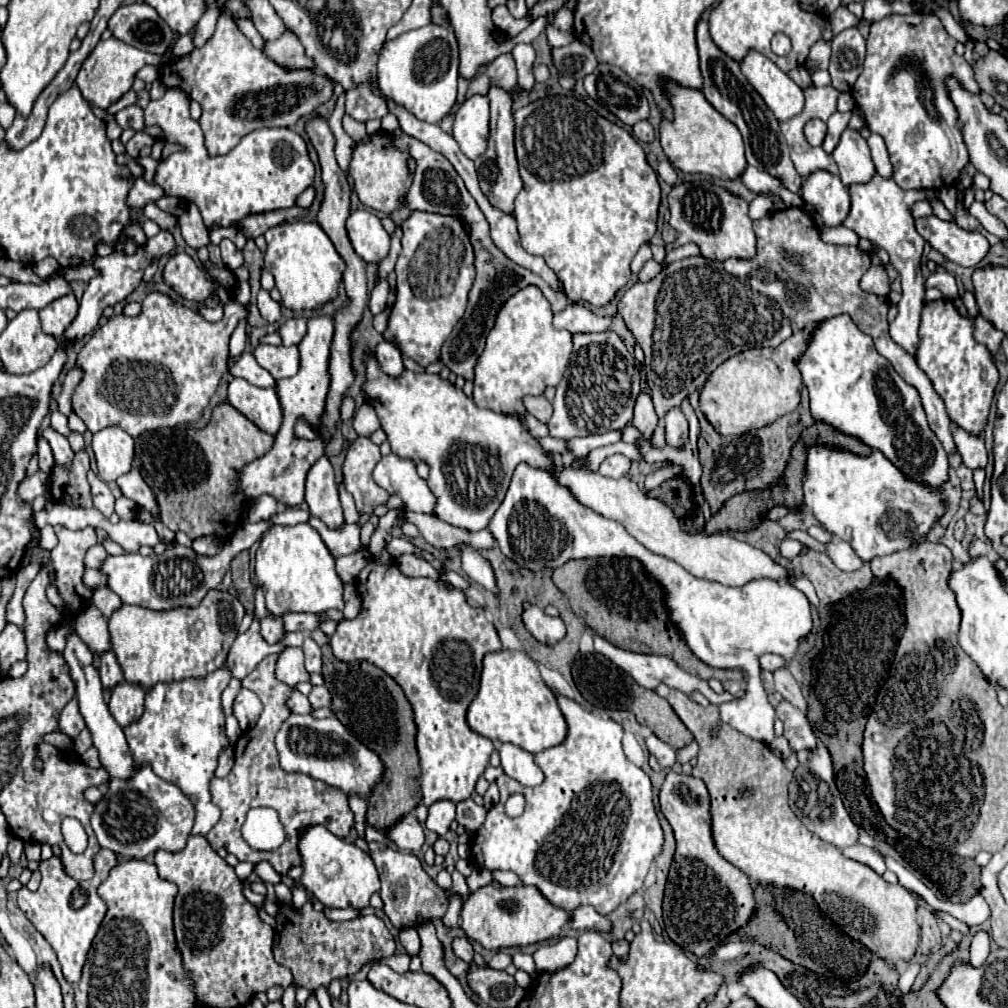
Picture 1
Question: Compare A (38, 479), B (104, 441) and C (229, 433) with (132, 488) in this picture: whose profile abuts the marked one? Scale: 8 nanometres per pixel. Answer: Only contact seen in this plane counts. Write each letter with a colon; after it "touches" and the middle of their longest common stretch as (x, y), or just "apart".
A: apart
B: touches (124, 473)
C: touches (150, 488)

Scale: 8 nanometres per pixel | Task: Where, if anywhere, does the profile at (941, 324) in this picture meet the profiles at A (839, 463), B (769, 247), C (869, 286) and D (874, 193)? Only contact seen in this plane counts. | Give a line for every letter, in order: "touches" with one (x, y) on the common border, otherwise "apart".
A: apart
B: touches (934, 389)
C: apart
D: touches (917, 329)

